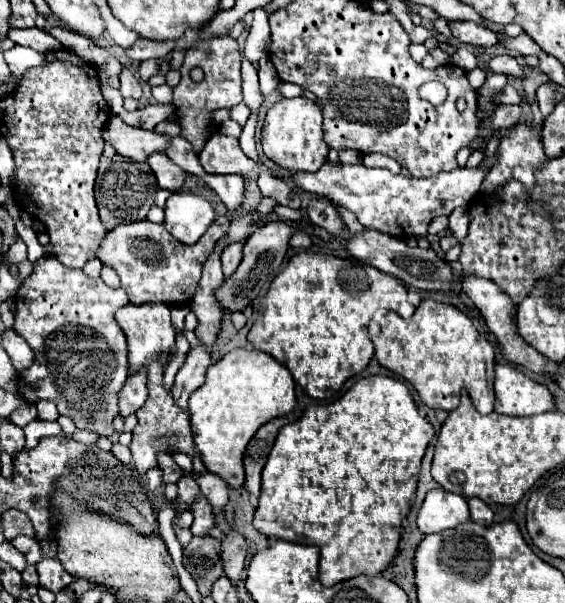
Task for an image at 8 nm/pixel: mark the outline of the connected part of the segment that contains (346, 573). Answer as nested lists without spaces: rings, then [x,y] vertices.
[[[367,376],[361,378],[359,382],[355,382],[351,386],[351,390],[347,390],[337,402],[333,404],[309,404],[303,412],[303,416],[293,422],[287,424],[285,428],[281,428],[281,432],[277,434],[277,440],[271,448],[271,454],[267,458],[267,464],[263,468],[263,476],[261,476],[261,496],[259,496],[259,506],[253,518],[253,526],[269,536],[269,538],[279,538],[279,540],[287,540],[287,542],[295,542],[295,544],[313,544],[321,548],[321,562],[319,562],[319,580],[325,586],[333,586],[341,580],[349,580],[353,576],[359,574],[367,574],[367,576],[377,576],[381,574],[393,560],[397,546],[399,546],[399,538],[401,538],[401,522],[403,518],[409,514],[411,504],[415,502],[415,488],[417,488],[417,478],[419,478],[419,466],[425,454],[425,448],[429,444],[429,440],[433,438],[435,430],[433,426],[427,422],[427,418],[423,418],[413,402],[413,396],[409,394],[409,388],[401,382],[395,380],[391,376]]]

